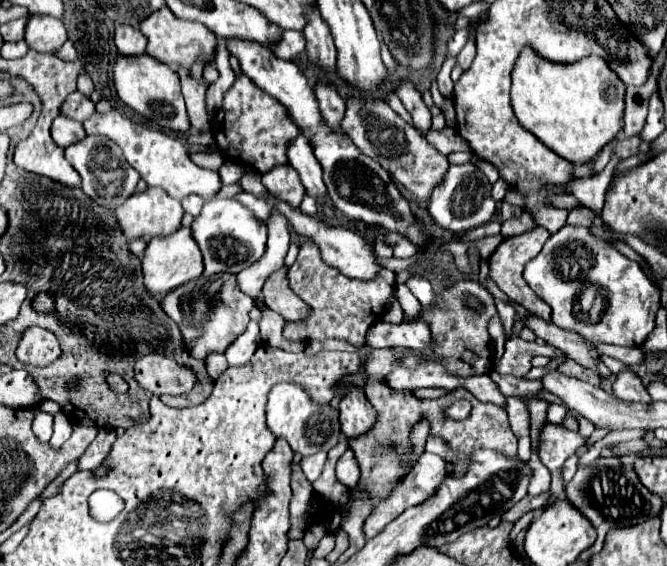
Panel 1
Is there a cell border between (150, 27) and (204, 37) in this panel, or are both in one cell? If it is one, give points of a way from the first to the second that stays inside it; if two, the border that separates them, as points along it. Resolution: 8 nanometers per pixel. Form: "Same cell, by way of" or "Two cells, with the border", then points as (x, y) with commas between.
Same cell, by way of (176, 27)

